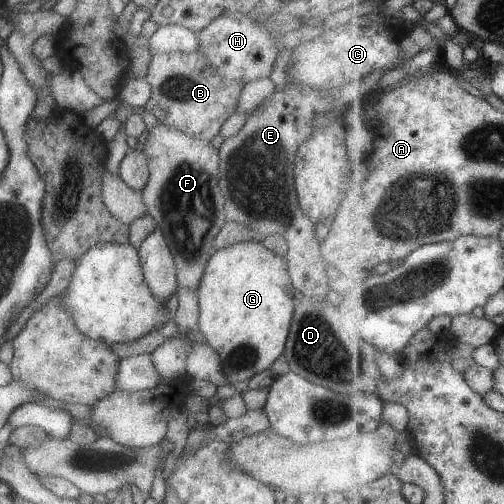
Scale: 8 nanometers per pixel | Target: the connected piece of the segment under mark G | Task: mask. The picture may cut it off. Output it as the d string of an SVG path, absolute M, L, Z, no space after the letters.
M245 241L237 244L231 244L231 246L216 249L211 256L208 256L207 264L203 269L203 276L199 280L199 286L196 290L197 294L197 308L199 310L199 316L197 317L196 329L201 332L205 342L208 346L211 346L217 356L219 356L219 362L221 362L221 370L223 374L227 376L229 382L247 382L252 376L255 376L258 372L268 369L273 363L273 360L283 352L285 348L285 341L289 334L289 325L291 324L291 316L293 316L293 294L297 294L293 288L293 284L289 282L289 276L287 276L287 260L275 252L271 252L269 248L265 248L260 241Z

